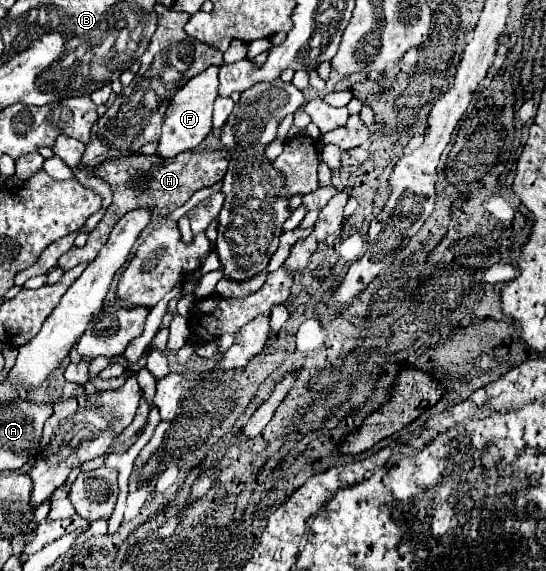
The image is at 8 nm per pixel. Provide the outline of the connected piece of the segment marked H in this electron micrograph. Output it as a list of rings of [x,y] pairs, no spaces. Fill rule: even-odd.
[[[190,150],[190,152],[182,152],[180,156],[174,156],[170,160],[160,158],[156,154],[150,154],[150,156],[128,154],[128,156],[122,156],[122,158],[110,158],[102,164],[98,164],[98,168],[94,168],[94,172],[96,172],[98,178],[102,178],[112,188],[114,200],[108,206],[104,218],[90,232],[86,246],[82,246],[82,248],[72,246],[66,254],[60,256],[58,266],[62,270],[70,270],[78,264],[92,262],[98,256],[100,248],[106,244],[106,240],[108,240],[112,228],[116,226],[116,222],[126,212],[136,210],[136,208],[148,208],[152,220],[166,216],[172,210],[186,204],[196,190],[200,190],[204,186],[212,186],[218,180],[222,180],[224,174],[226,174],[226,164],[228,164],[226,158],[218,150],[204,150],[204,152],[192,152]]]

